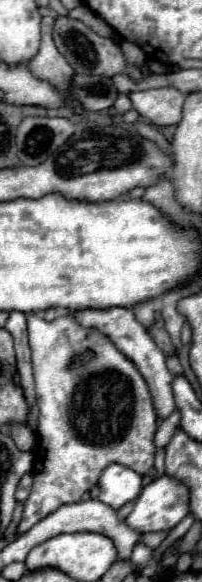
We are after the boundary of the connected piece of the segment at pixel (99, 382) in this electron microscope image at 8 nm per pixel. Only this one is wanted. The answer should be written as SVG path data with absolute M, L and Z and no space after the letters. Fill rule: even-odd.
M29 313L27 315L27 329L29 329L29 347L31 347L31 357L33 357L33 375L35 375L35 393L37 393L37 405L39 405L39 445L41 451L35 451L35 461L33 461L33 487L31 487L31 495L25 501L25 511L23 511L23 519L17 527L19 533L29 531L35 523L39 523L41 519L45 519L47 515L51 515L53 511L57 511L61 505L65 503L77 503L83 499L83 495L99 481L101 471L113 463L125 465L141 475L145 475L151 467L153 467L153 455L155 455L155 435L157 435L157 411L153 405L153 397L149 391L147 381L143 379L143 375L137 371L137 367L121 353L117 351L117 347L109 341L109 337L105 337L103 333L99 333L97 329L87 329L81 327L71 315L65 317L57 317L53 321L45 321L41 317L41 313ZM89 353L89 359L75 363L75 357L81 357Z

